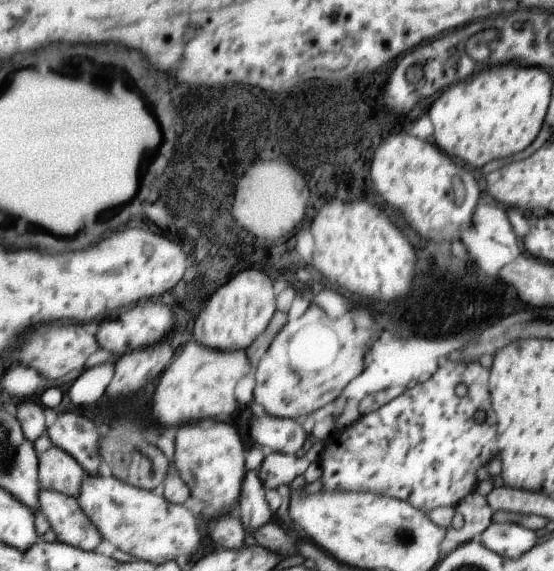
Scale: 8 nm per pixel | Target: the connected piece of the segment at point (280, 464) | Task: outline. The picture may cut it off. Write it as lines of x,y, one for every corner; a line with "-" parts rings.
323,440
312,441
311,447
302,457
271,452
263,457
257,472
258,481
264,486
264,489
276,489
281,485
288,485
295,477
303,475
309,463
318,461
323,444

